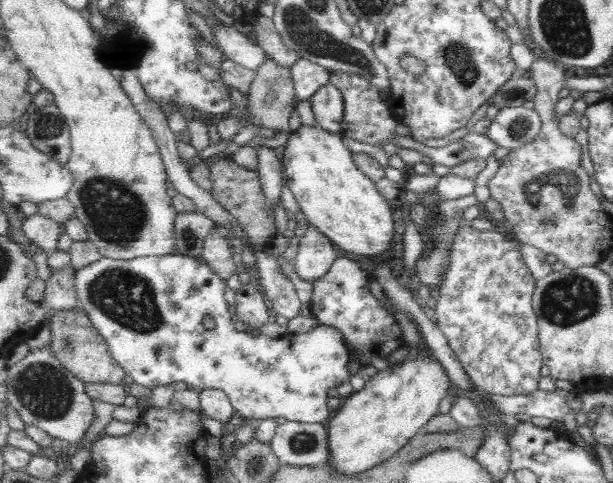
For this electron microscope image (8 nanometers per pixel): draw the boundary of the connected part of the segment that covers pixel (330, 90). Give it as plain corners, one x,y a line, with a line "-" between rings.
326,84
309,99
316,125
340,134
345,121
345,96
334,84

